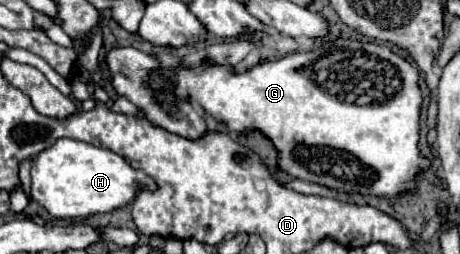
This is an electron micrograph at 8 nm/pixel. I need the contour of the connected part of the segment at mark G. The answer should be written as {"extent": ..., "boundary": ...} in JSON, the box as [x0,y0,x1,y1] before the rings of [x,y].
{"extent":[161,38,427,198],"boundary":[[[339,38],[339,40],[325,42],[323,46],[319,46],[313,52],[295,52],[295,54],[289,54],[289,56],[285,56],[281,60],[275,60],[275,62],[263,62],[261,66],[255,66],[245,74],[233,74],[225,66],[201,64],[195,70],[187,70],[187,68],[179,68],[177,72],[161,70],[161,78],[167,78],[167,76],[175,76],[177,96],[187,98],[189,102],[203,106],[213,118],[223,120],[229,126],[229,130],[245,132],[245,130],[257,128],[265,136],[269,136],[273,140],[275,148],[279,150],[279,166],[285,172],[293,174],[295,178],[301,178],[301,180],[307,180],[307,182],[317,182],[317,184],[323,184],[323,186],[329,186],[329,188],[335,188],[335,190],[341,190],[341,192],[347,192],[347,194],[361,194],[361,196],[375,194],[375,196],[387,196],[389,198],[389,196],[397,196],[401,192],[413,190],[415,188],[415,174],[419,172],[419,168],[427,166],[427,160],[423,160],[419,156],[419,148],[417,148],[417,144],[419,144],[419,108],[421,108],[419,72],[411,62],[403,60],[401,56],[393,54],[389,48],[385,48],[381,44],[341,40]]]}

